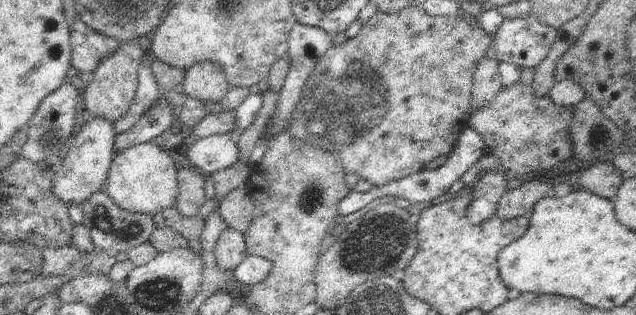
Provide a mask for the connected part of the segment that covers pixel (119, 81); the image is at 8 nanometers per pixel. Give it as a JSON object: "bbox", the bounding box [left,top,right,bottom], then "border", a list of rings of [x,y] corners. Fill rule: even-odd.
{"bbox":[84,39,147,123],"border":[[[139,39],[121,43],[120,48],[109,58],[105,58],[94,71],[94,79],[85,90],[84,101],[86,120],[103,118],[114,123],[123,117],[132,104],[137,86],[138,69],[141,67],[147,51],[143,51]]]}

